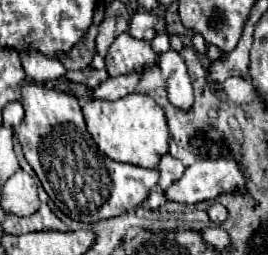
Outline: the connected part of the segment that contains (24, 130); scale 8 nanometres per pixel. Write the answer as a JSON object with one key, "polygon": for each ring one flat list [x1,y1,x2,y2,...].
{"polygon":[[32,78,22,86,22,104,26,116,18,128,28,164,34,168,50,200,72,220,98,222,120,216,128,208,142,204,152,186,158,184,158,170,146,170,132,164,120,164,104,156,86,130,78,98,54,88,44,88]]}

